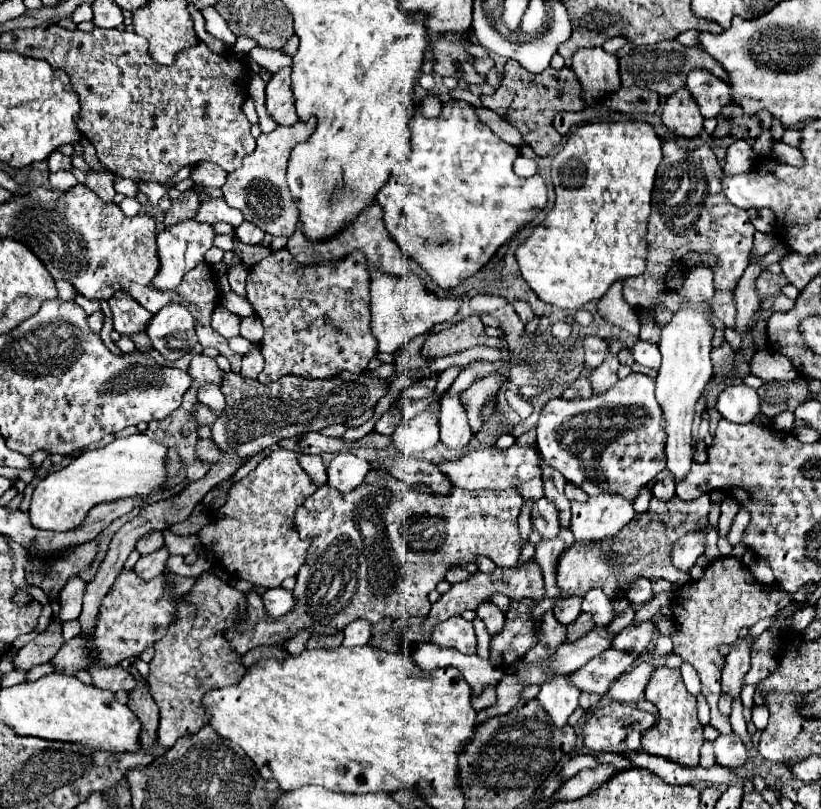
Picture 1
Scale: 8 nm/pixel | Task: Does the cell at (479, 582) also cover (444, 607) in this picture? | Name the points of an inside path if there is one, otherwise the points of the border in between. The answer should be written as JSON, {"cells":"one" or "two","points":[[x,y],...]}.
{"cells":"one","points":[[445,600]]}

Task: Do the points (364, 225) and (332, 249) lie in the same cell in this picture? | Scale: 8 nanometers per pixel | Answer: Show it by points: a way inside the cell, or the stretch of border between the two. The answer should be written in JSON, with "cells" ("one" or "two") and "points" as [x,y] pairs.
{"cells":"one","points":[[355,245]]}

